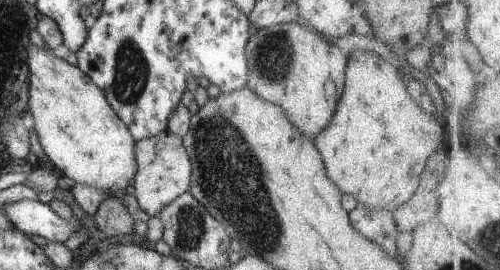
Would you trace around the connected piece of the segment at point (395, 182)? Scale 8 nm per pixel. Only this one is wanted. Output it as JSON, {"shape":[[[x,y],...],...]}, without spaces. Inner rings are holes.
{"shape":[[[359,49],[348,54],[344,91],[334,110],[334,120],[316,138],[314,146],[324,156],[328,178],[343,194],[352,194],[358,204],[374,206],[374,210],[388,209],[388,212],[393,212],[393,208],[410,200],[412,192],[420,187],[426,158],[438,150],[444,136],[450,134],[444,134],[434,116],[424,114],[410,98],[402,71],[385,61],[380,54]]]}

